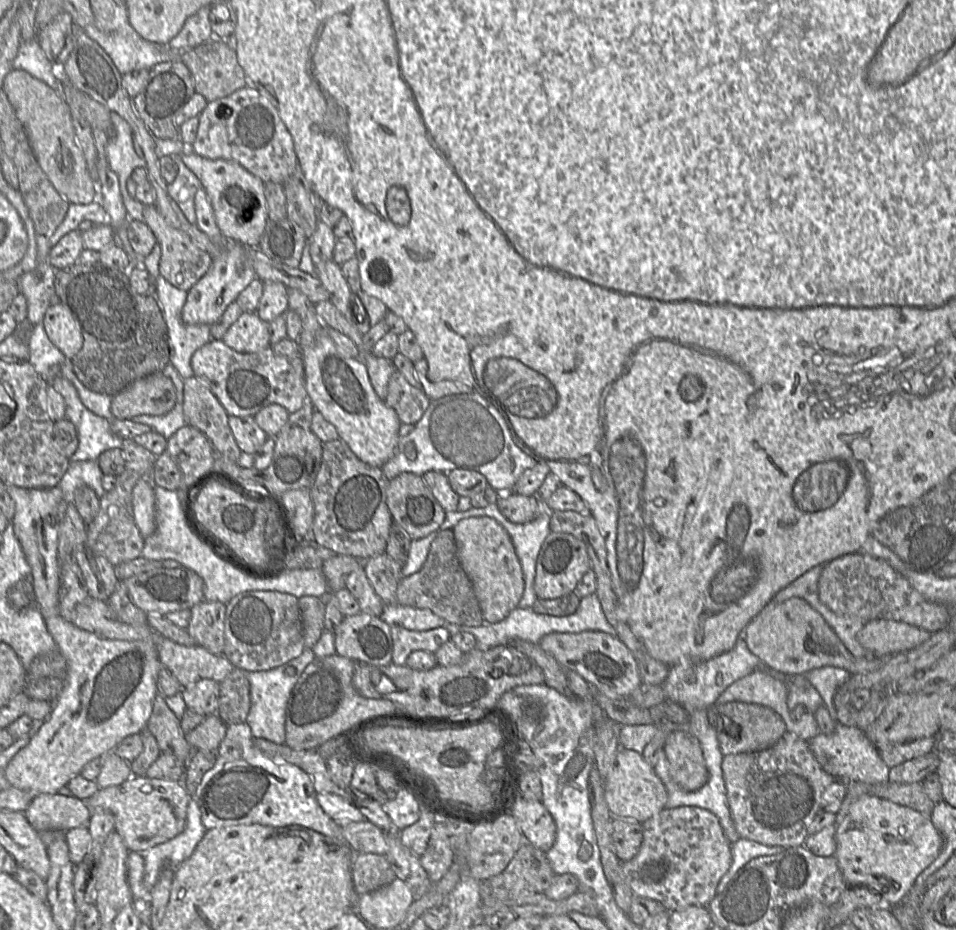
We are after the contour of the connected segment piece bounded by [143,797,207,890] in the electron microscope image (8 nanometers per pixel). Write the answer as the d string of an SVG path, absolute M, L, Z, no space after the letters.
M192 797L187 809L186 826L173 839L156 845L143 853L145 863L144 884L152 888L158 882L165 865L177 868L188 859L207 832L201 820L200 808Z

